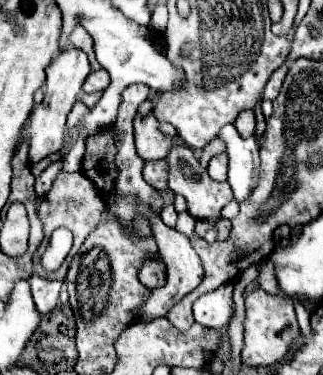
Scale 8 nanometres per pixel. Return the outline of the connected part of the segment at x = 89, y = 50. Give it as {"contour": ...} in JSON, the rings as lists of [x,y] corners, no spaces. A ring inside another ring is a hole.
{"contour":[[[76,26],[76,28],[74,28],[74,32],[70,34],[70,44],[72,44],[74,48],[78,48],[78,50],[82,50],[82,52],[86,52],[86,54],[88,54],[90,64],[92,64],[92,70],[98,70],[98,68],[100,68],[100,66],[98,66],[98,62],[96,62],[96,58],[94,58],[92,38],[90,38],[90,34],[88,34],[82,26]]]}

